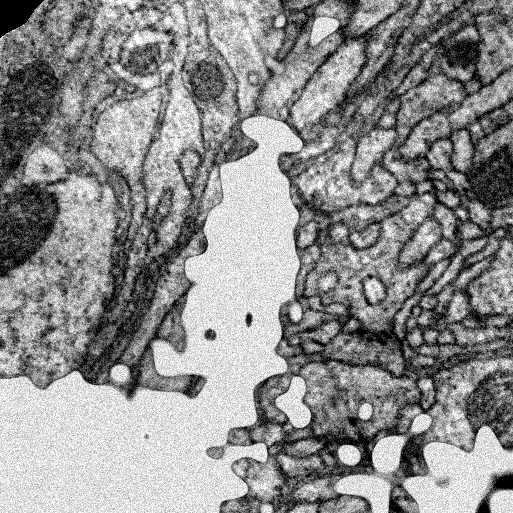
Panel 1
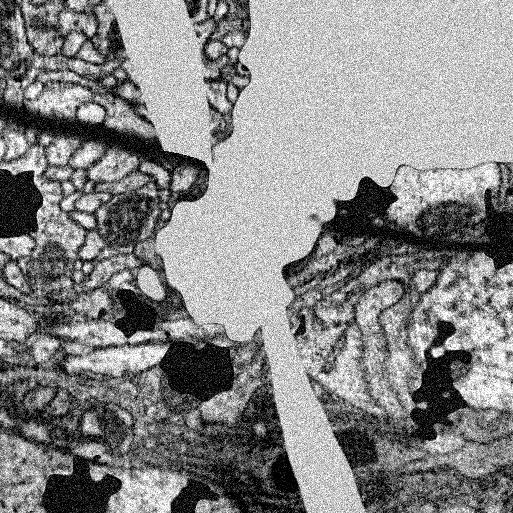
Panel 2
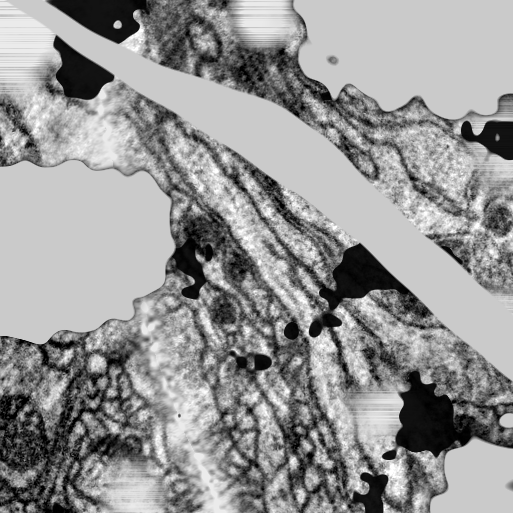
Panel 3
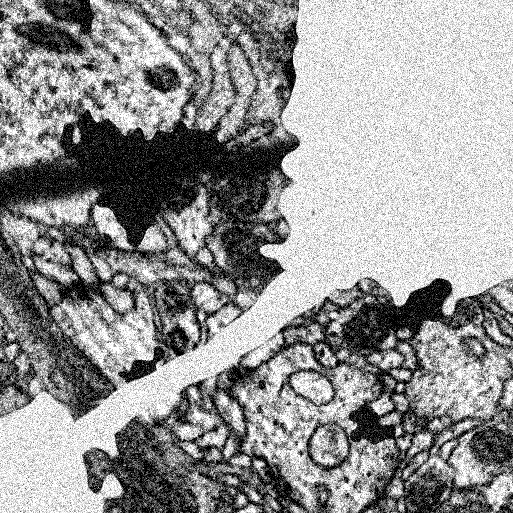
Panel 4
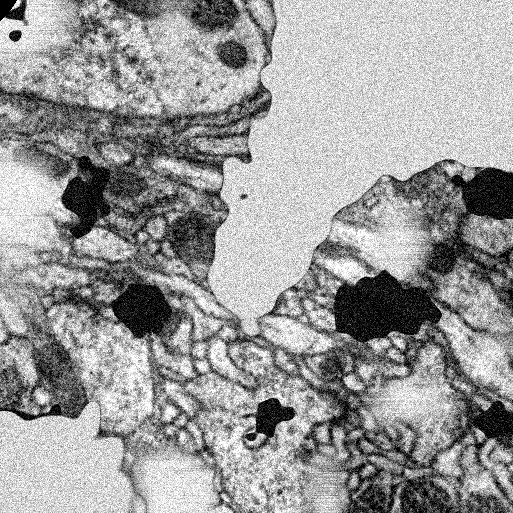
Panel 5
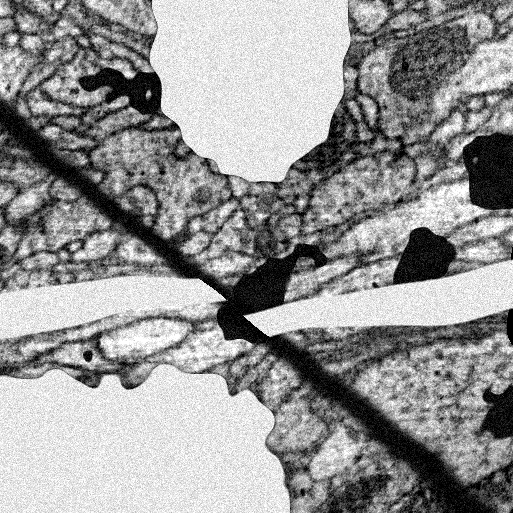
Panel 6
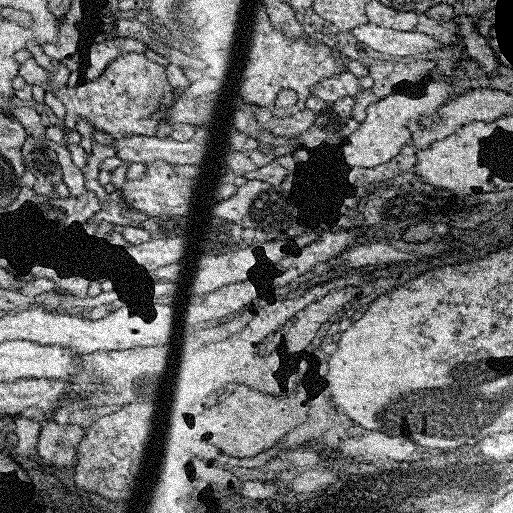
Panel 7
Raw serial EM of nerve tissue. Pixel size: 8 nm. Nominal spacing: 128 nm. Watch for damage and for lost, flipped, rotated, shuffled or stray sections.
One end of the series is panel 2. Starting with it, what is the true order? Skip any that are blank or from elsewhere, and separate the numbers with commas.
2, 4, 5, 7, 3, 1, 6

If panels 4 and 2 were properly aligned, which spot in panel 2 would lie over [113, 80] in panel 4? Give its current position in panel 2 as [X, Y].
[483, 349]

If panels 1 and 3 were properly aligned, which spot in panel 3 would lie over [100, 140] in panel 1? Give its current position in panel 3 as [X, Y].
[439, 139]

